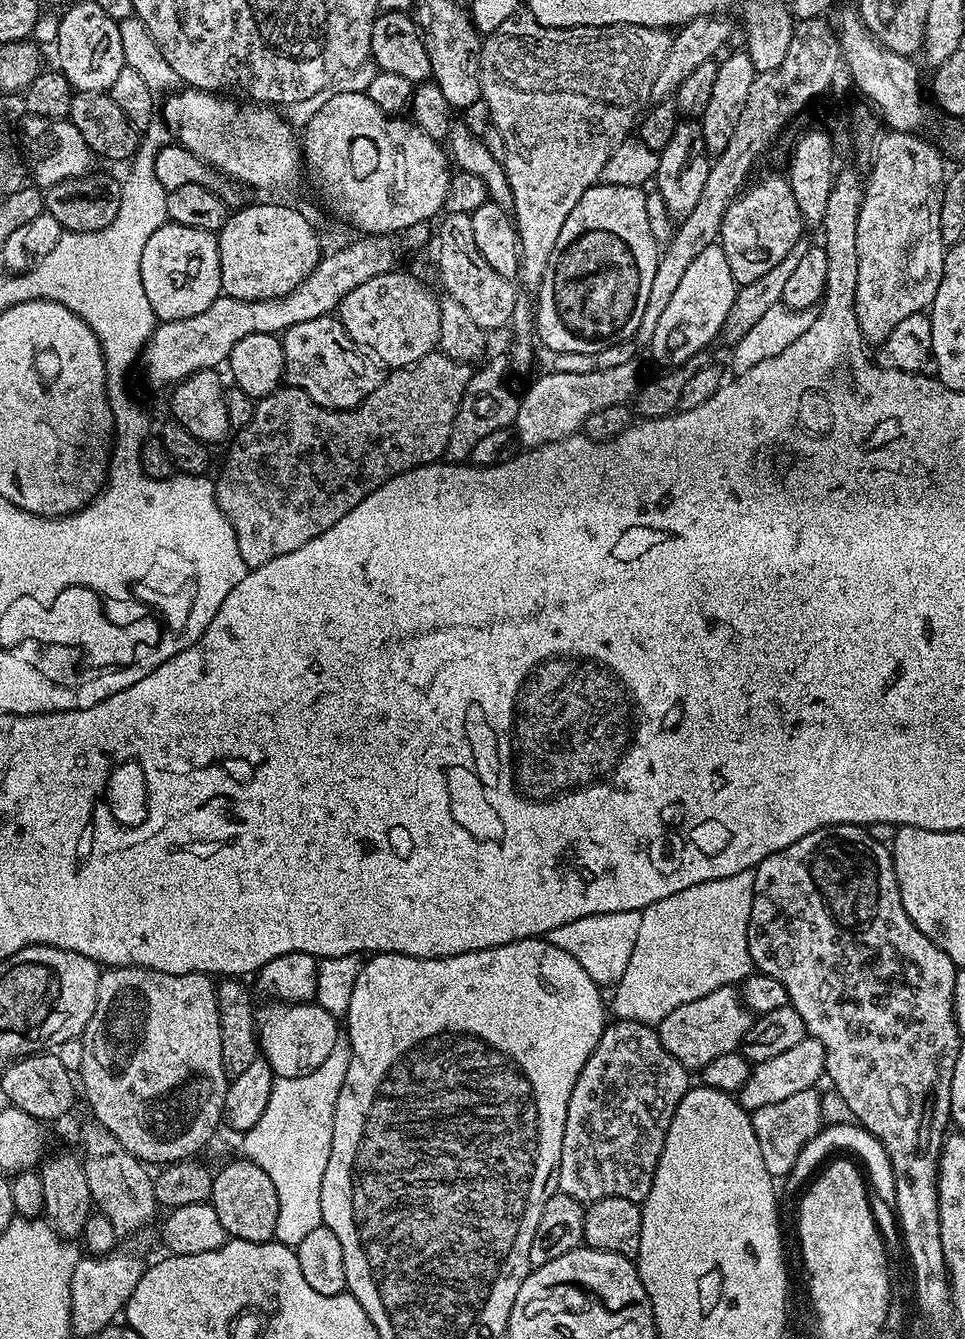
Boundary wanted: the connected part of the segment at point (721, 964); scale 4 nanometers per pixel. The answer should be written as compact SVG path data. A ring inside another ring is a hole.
M742 870L742 874L730 874L730 878L714 878L710 882L698 882L698 886L686 886L670 898L662 898L640 912L642 927L634 941L634 954L630 954L630 966L626 974L614 986L616 992L610 996L610 1012L616 1020L636 1020L640 1024L659 1026L678 1006L706 998L719 988L739 985L753 975L754 965L748 949L748 923L750 906L754 898L753 870Z

